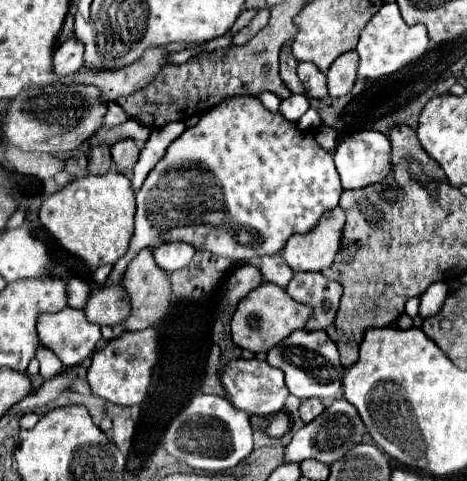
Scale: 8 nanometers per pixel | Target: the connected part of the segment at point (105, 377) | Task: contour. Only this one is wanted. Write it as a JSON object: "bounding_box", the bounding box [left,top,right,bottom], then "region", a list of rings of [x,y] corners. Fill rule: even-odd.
{"bounding_box":[88,329,158,405],"region":[[[154,329],[142,331],[124,331],[116,339],[108,341],[102,349],[92,355],[92,363],[88,369],[88,385],[92,395],[102,397],[114,405],[134,405],[146,399],[152,367],[158,361],[158,333]]]}

